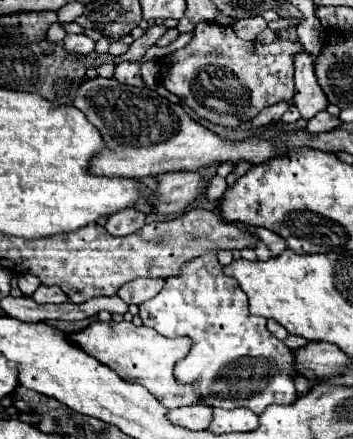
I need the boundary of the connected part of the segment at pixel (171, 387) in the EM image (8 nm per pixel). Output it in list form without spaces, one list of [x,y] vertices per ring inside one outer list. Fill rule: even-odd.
[[[93,322],[81,332],[75,332],[73,338],[81,342],[81,348],[93,358],[101,360],[113,372],[117,372],[123,380],[137,382],[145,386],[165,408],[179,408],[187,404],[201,402],[201,394],[195,384],[177,382],[173,368],[179,360],[183,360],[191,348],[191,338],[165,338],[157,334],[149,326],[135,326],[133,322]]]

